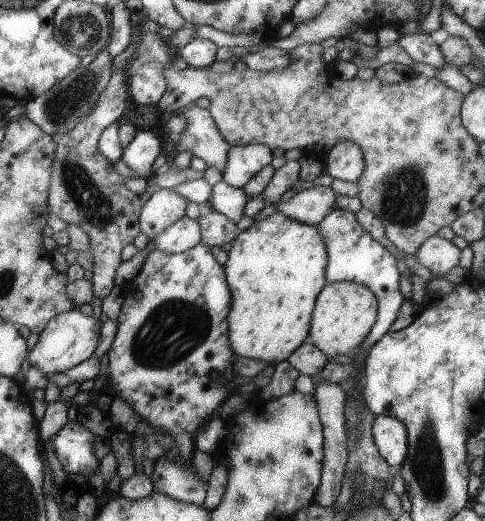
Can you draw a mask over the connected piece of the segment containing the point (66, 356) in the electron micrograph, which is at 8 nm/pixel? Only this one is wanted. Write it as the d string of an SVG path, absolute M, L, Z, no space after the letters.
M78 308L57 314L51 318L41 333L33 349L27 354L30 366L37 367L45 375L49 373L68 372L79 367L82 361L90 358L98 346L100 336L100 322L93 316L81 314Z

